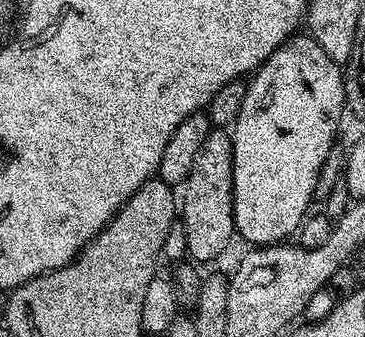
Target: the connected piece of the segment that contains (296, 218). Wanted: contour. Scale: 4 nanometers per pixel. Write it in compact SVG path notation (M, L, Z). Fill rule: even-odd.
M309 34L291 36L249 77L244 94L244 106L240 106L240 114L232 126L232 135L234 138L234 231L239 237L243 236L250 243L250 246L281 244L297 233L302 221L311 211L310 199L318 192L321 168L329 156L330 149L335 147L334 135L338 132L338 123L342 120L342 112L344 113L345 108L346 86L343 69L332 58L328 58L328 54L324 54L322 47Z

